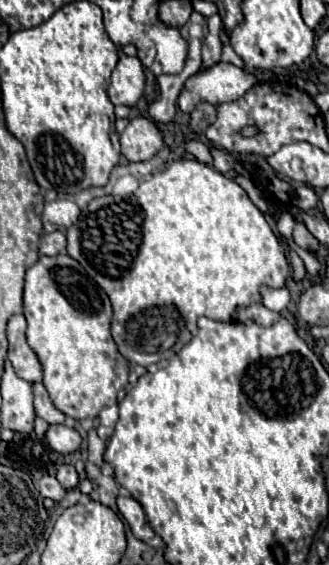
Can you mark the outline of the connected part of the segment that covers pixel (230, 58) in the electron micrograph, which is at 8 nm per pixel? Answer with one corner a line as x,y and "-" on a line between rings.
228,43
222,44
222,61
232,63
240,68
245,67
243,60
235,53
232,46

